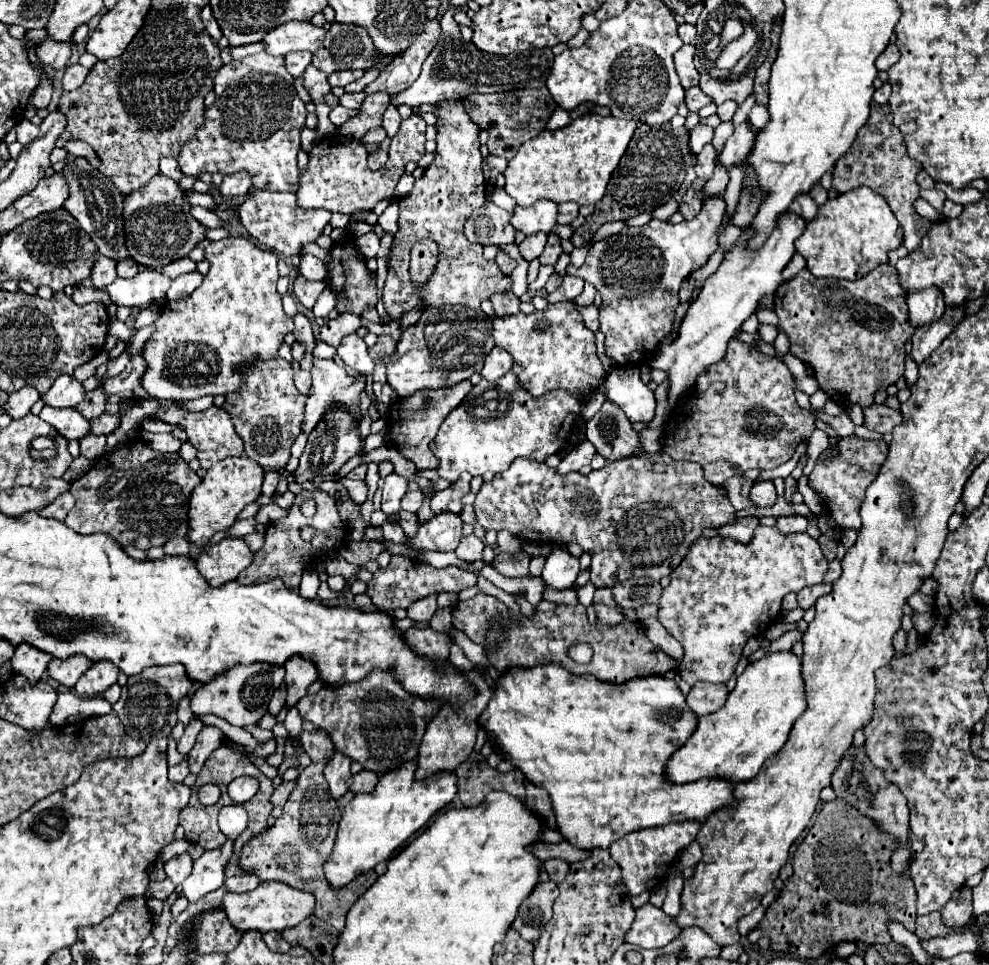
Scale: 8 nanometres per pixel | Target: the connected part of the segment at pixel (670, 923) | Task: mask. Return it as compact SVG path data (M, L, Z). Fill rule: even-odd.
M652 904L636 908L636 918L630 930L626 932L624 942L640 948L662 948L678 936L680 928L670 916Z

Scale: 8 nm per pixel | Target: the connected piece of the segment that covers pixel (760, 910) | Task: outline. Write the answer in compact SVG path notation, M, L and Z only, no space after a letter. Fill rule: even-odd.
M758 906L754 912L750 912L750 914L746 914L740 922L738 922L738 928L740 928L740 934L742 936L746 936L750 930L754 930L758 924L760 924L760 920L762 920L762 916L764 916L764 912L766 912L766 908L764 906Z

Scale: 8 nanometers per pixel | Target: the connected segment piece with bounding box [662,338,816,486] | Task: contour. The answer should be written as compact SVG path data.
M736 338L730 340L726 356L708 366L702 376L696 378L694 390L674 408L666 432L664 432L664 452L674 460L690 460L702 466L704 478L714 486L720 486L726 478L738 476L750 468L770 470L792 458L798 442L808 440L814 426L814 414L802 410L796 404L794 388L790 384L790 370L784 362L774 356L760 354L754 346L742 344Z

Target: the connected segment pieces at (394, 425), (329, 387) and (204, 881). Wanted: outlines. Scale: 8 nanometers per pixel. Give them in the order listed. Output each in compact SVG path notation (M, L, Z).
M464 380L462 384L450 386L450 388L440 388L440 390L430 390L430 392L416 392L414 396L410 396L410 400L398 400L390 406L388 410L388 418L386 424L390 426L392 432L392 442L396 442L398 452L412 460L416 464L418 470L426 470L432 468L436 470L436 456L430 450L430 442L434 440L440 424L444 422L444 418L466 398L466 394L472 390L472 384L468 380Z
M314 360L314 366L312 366L312 388L310 388L310 396L308 396L308 402L306 402L306 416L304 416L304 422L302 422L302 432L304 434L310 434L316 424L320 420L324 420L324 414L332 408L332 404L342 404L346 406L348 414L360 422L362 420L362 410L360 410L360 394L366 390L366 376L360 374L360 376L348 376L344 372L344 368L334 360Z
M226 842L222 848L206 850L194 860L192 874L182 882L182 892L190 904L198 902L204 894L214 892L224 884L224 866L232 856L232 844Z

